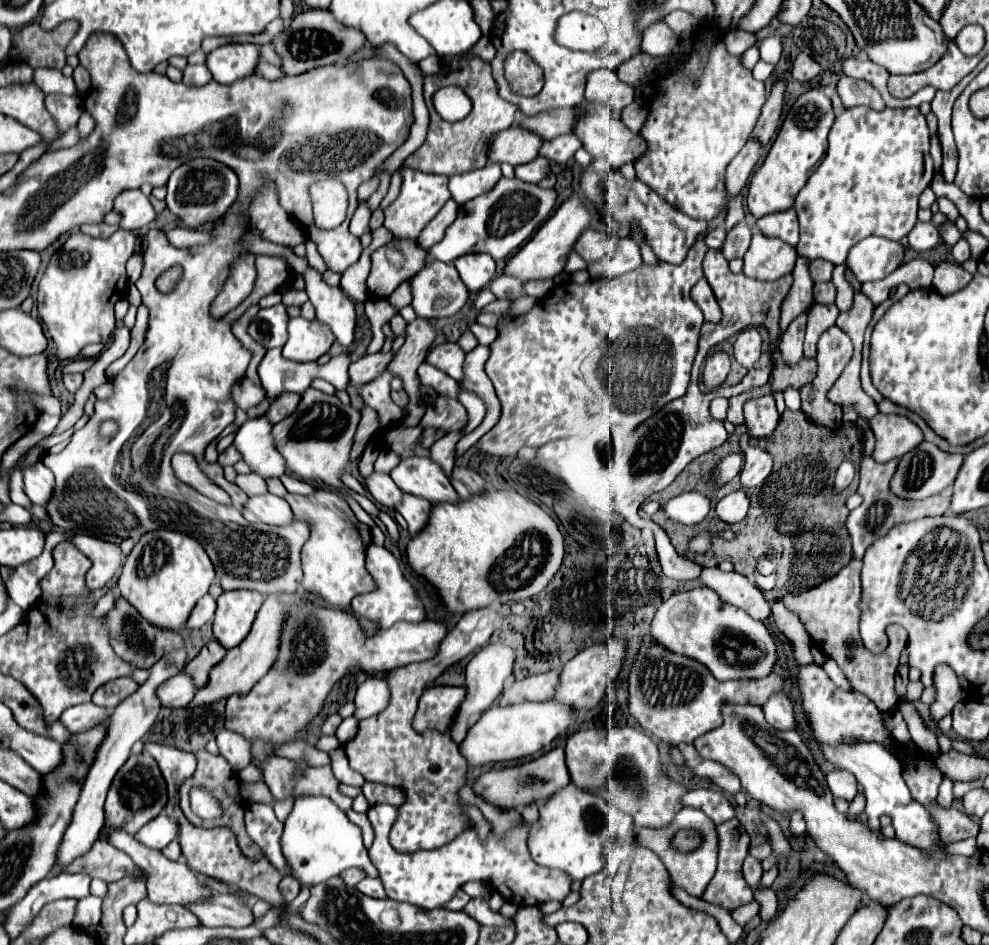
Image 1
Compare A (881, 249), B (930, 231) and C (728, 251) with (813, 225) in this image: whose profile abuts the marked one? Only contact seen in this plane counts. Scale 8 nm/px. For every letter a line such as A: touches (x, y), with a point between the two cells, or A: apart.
A: touches (867, 237)
B: touches (911, 229)
C: apart

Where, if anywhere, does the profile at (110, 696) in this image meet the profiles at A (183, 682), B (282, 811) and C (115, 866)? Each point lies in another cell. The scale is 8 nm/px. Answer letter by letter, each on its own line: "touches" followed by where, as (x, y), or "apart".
A: apart
B: apart
C: apart

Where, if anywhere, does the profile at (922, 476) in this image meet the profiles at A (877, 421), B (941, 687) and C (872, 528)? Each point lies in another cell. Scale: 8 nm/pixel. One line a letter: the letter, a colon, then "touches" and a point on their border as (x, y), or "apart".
A: touches (911, 449)
B: apart
C: touches (904, 498)

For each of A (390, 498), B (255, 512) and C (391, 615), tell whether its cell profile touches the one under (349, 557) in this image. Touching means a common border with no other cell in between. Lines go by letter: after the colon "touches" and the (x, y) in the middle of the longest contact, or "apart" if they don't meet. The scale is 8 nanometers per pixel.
A: apart
B: touches (290, 507)
C: touches (365, 565)

